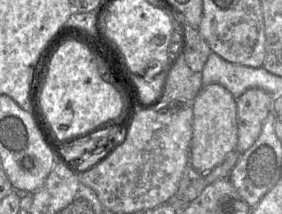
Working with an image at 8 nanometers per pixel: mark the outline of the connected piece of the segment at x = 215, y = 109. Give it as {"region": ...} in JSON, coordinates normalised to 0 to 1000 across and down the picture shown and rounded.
{"region":[[[777,393],[723,402],[681,477],[684,621],[677,776],[699,808],[748,799],[833,710],[844,668],[840,486],[812,421]]]}

